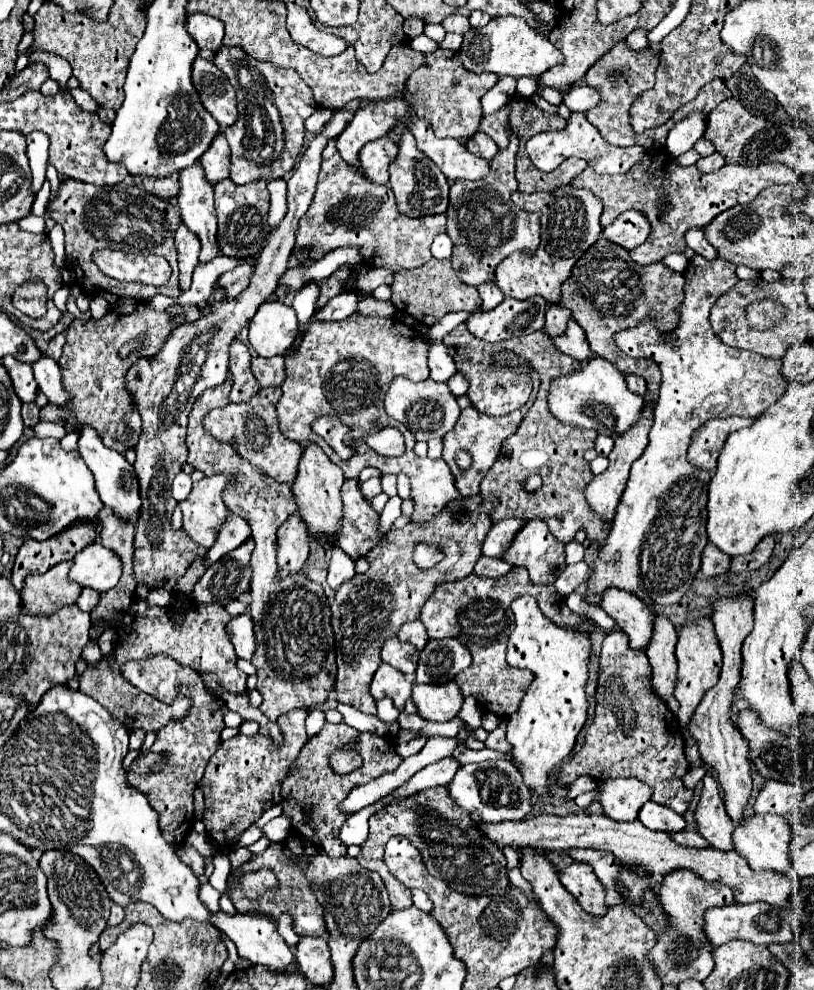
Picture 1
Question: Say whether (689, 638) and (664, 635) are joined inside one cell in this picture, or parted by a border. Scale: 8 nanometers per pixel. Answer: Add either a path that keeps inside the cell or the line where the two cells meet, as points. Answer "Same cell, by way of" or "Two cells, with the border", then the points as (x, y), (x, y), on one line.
Two cells, with the border (676, 714), (679, 711), (679, 701), (674, 695), (676, 683), (678, 682), (678, 660), (675, 654), (679, 635), (678, 629)

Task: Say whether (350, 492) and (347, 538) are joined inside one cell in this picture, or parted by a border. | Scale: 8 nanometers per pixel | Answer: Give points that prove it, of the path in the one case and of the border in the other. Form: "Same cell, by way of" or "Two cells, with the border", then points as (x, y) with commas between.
Same cell, by way of (350, 529)

